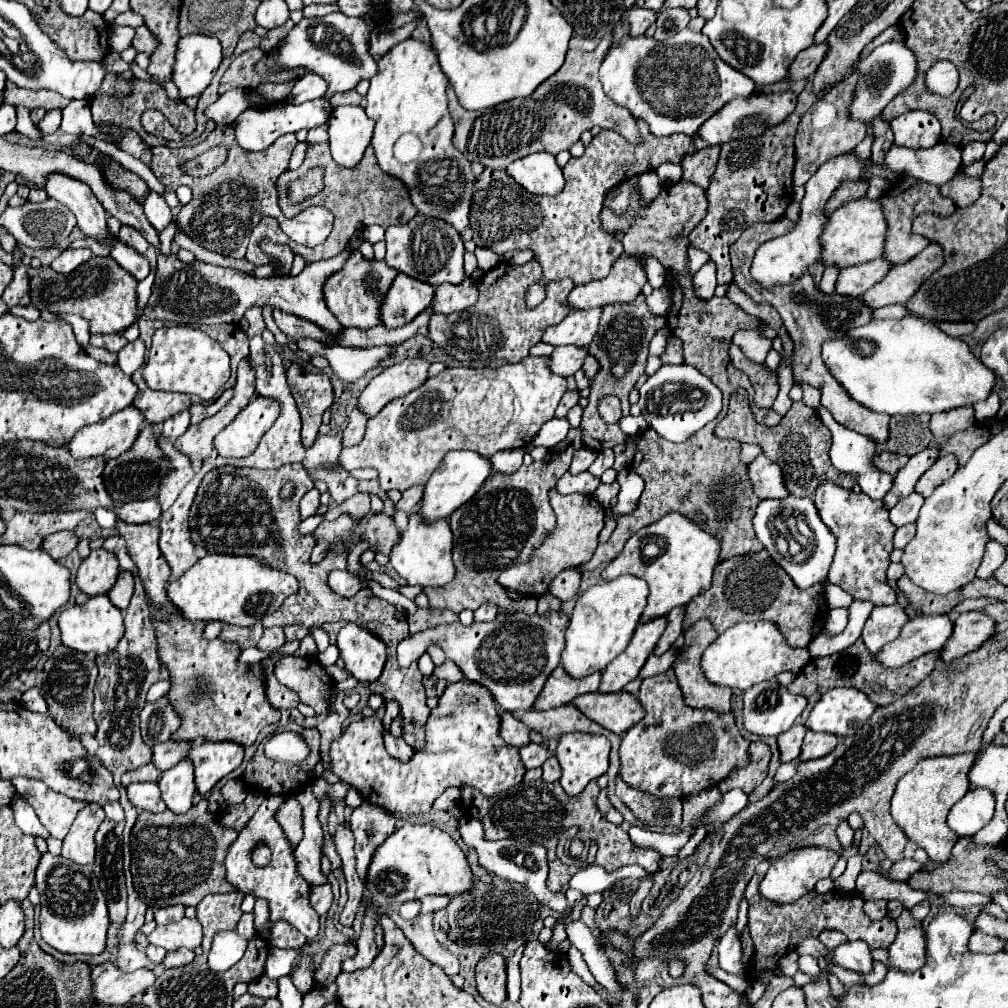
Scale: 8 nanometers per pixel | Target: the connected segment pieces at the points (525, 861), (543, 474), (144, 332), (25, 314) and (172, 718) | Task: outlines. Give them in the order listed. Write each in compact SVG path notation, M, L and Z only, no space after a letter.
M462 817L460 819L460 835L462 841L468 847L474 847L478 853L478 861L484 869L488 869L490 873L496 873L502 879L508 881L518 881L526 887L530 887L530 891L536 895L538 901L542 901L546 907L556 909L556 911L568 911L568 903L566 897L562 893L550 893L546 889L546 877L548 877L548 869L546 869L546 849L542 845L532 845L532 843L522 843L520 839L500 839L500 841L488 841L484 839L484 825L480 823L480 819L468 819Z
M570 429L568 439L550 447L542 461L534 461L528 467L522 465L510 475L492 473L482 489L450 515L450 527L454 533L452 561L456 575L452 583L446 583L444 587L424 589L430 607L460 613L462 609L474 611L484 603L496 603L496 607L506 613L522 611L526 615L536 615L536 601L510 599L508 591L498 585L498 575L508 565L526 563L530 553L534 555L540 543L554 531L556 515L548 503L548 491L554 489L558 479L568 471L572 455L580 447L584 447L582 429Z
M140 317L140 319L138 319L138 325L140 325L140 339L146 343L146 347L150 347L154 331L156 331L158 327L162 327L164 323L160 323L160 321L150 321L150 319Z
M28 305L28 307L12 307L10 313L22 317L22 319L26 319L26 321L36 321L36 319L40 317L40 311L38 311L36 307L30 307L30 305Z
M162 695L160 699L146 703L140 711L140 729L142 739L148 745L156 745L160 741L168 741L172 733L178 731L182 719L176 715L174 707L168 703L168 697Z

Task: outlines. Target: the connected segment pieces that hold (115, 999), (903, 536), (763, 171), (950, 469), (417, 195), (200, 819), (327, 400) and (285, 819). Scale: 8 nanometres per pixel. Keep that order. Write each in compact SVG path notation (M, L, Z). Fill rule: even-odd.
M106 961L92 969L92 981L96 1003L126 1005L136 993L144 993L148 987L152 987L156 973L150 969L124 973L114 963Z
M908 523L908 525L898 527L898 531L896 531L896 535L894 535L894 547L904 549L906 543L914 537L914 531L916 531L916 525L914 525L914 523Z
M812 79L806 81L804 91L798 95L796 109L784 123L766 127L760 137L752 139L736 139L722 145L720 159L716 171L712 175L712 183L706 191L708 197L708 213L706 217L690 231L688 239L696 249L706 251L718 269L718 283L732 281L728 247L754 223L758 221L776 221L784 215L786 207L792 201L792 169L794 169L794 135L802 115L828 91L812 91Z
M948 453L948 455L944 455L944 457L940 457L940 459L920 477L920 481L918 481L918 485L916 485L916 491L922 493L924 497L932 495L932 491L934 491L938 485L942 485L946 479L950 479L956 469L958 469L958 459L956 459L956 455Z
M408 37L396 43L388 53L384 53L378 59L378 73L370 79L370 89L366 95L366 101L368 101L366 113L370 119L376 121L372 147L376 151L376 159L382 171L406 183L406 187L410 189L412 203L416 205L418 213L428 215L428 217L440 217L446 223L454 225L458 233L464 233L468 229L468 209L470 209L470 199L474 193L476 175L470 171L470 161L452 147L454 123L446 107L446 87L448 87L448 77L444 75L436 59L436 51L432 43L424 43L424 41ZM399 139L400 150L393 152L393 147Z
M202 797L184 815L172 811L148 813L142 811L132 829L132 877L134 889L142 901L150 907L170 907L170 905L198 905L208 893L232 893L238 891L226 881L224 855L232 841L236 841L238 831L230 827L220 827L216 823L218 813L208 811L208 799Z
M292 363L286 369L286 375L302 415L302 443L304 447L312 447L318 427L322 425L322 415L334 401L330 379L324 373L306 371L300 363Z
M288 797L284 801L284 805L278 809L276 819L282 825L289 842L296 848L303 838L303 819L300 803L294 797Z

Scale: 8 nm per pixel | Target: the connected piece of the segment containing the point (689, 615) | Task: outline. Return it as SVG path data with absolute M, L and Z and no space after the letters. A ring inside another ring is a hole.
M768 551L744 555L744 557L732 557L716 565L712 587L686 607L684 617L684 629L692 627L692 623L700 619L708 619L718 633L726 631L728 627L740 623L740 621L754 621L754 619L766 619L774 621L788 643L792 647L806 647L824 627L824 619L828 612L824 601L825 583L816 584L808 589L794 587L792 579L788 579L788 573L768 555Z

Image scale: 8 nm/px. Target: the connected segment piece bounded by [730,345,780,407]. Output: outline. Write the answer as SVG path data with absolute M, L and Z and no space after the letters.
M730 347L730 361L736 369L744 371L750 377L750 383L756 391L756 405L758 407L772 407L776 395L778 395L778 373L772 373L764 363L752 363L740 347Z

